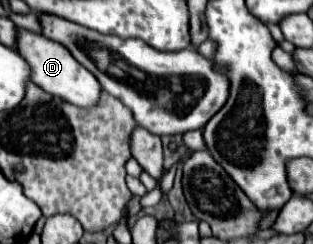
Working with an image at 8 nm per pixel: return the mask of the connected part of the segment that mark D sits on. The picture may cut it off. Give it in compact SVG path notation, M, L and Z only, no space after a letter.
M20 29L18 51L28 61L28 65L32 67L32 81L36 85L40 85L44 91L48 91L50 95L62 97L68 103L74 103L78 107L94 107L94 105L98 105L98 101L100 101L100 97L104 93L102 85L98 83L98 79L90 71L86 71L86 67L82 67L70 55L70 51L66 51L66 47L46 39L44 35Z

